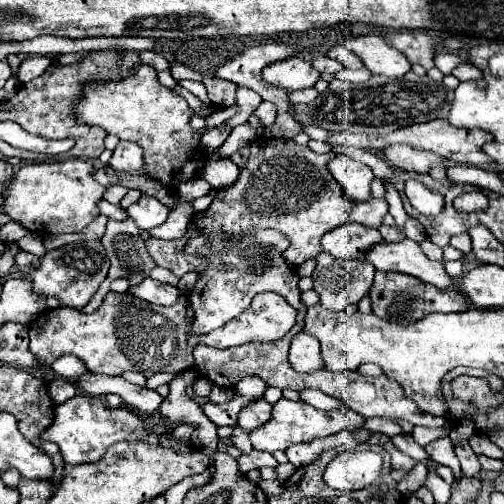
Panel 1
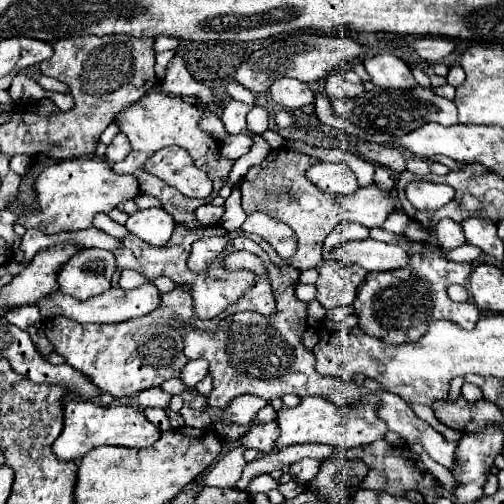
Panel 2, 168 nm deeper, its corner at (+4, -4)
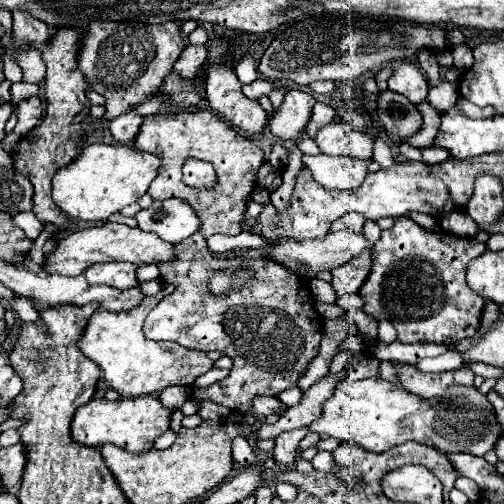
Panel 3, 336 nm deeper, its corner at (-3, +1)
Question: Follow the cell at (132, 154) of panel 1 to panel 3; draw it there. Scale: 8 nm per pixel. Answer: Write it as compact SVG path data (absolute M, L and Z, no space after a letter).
M134 109L112 119L110 121L110 133L114 135L114 139L118 143L130 143L136 135L138 135L138 129L140 129L140 123L142 123L142 117L140 113L136 113Z

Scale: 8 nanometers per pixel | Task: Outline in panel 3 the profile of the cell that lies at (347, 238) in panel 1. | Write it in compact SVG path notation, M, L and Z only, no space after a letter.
M346 213L342 215L340 219L336 219L330 227L330 231L342 231L342 229L350 229L350 231L356 231L356 233L362 233L362 227L364 227L364 215L360 213Z

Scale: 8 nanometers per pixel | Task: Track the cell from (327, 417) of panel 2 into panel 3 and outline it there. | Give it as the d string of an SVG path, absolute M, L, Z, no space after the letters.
M346 378L336 385L334 395L324 403L322 417L310 425L310 431L340 441L356 441L372 453L382 453L406 441L416 441L442 453L470 453L484 457L494 449L500 437L500 423L488 397L474 385L452 385L442 397L422 399L406 391L400 381Z

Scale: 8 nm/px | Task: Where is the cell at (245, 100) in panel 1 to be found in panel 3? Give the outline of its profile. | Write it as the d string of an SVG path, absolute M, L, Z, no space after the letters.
M244 53L244 57L242 57L242 59L240 59L240 63L236 65L236 73L238 73L238 79L240 79L244 85L260 77L260 73L256 71L254 57L252 57L252 55L248 55L248 53Z

